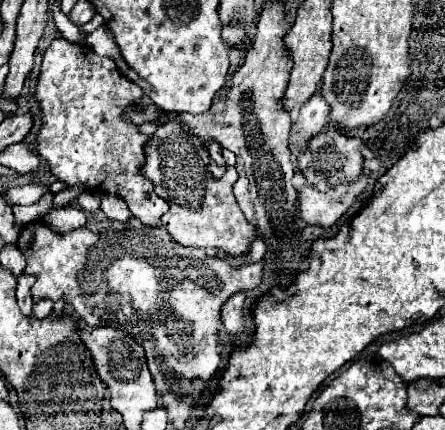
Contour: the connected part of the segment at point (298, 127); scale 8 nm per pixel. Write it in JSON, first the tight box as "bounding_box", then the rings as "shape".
{"bounding_box":[290,86,330,160],"shape":[[[318,86],[314,96],[302,104],[298,118],[292,124],[292,136],[290,136],[292,160],[296,160],[300,152],[304,152],[304,146],[308,144],[308,136],[314,136],[316,132],[320,132],[320,128],[330,124],[328,112],[330,112],[330,106],[320,96],[320,86]]]}

